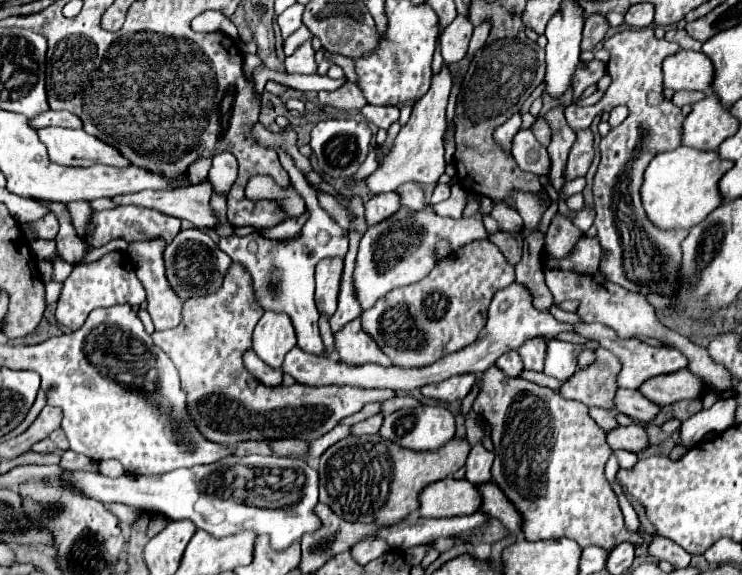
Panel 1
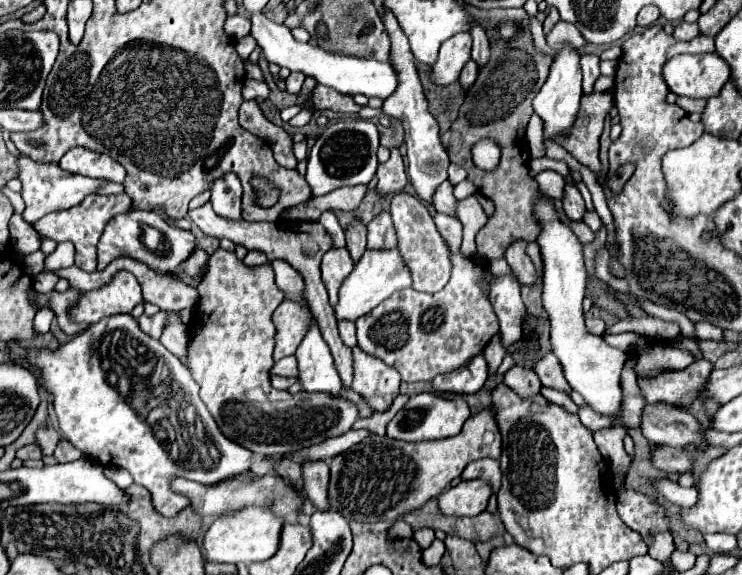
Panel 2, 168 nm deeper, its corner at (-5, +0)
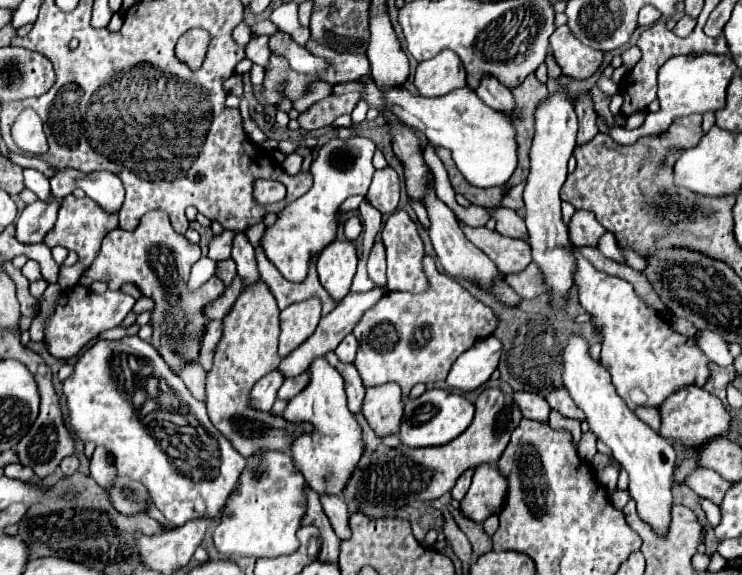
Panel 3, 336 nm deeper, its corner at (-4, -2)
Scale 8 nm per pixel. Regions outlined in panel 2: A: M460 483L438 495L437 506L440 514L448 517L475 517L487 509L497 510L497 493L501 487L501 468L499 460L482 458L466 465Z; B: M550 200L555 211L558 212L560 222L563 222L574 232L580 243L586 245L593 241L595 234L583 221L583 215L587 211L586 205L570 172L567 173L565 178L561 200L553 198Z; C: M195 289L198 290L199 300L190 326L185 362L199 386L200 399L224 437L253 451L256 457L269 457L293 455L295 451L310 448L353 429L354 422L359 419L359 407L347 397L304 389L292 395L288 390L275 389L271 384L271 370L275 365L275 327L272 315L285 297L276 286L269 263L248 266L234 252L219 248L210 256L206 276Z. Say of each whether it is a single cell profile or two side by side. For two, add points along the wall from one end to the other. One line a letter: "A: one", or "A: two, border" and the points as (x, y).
A: two, border (462, 480), (479, 478), (489, 485), (491, 493), (488, 500), (488, 508)
B: two, border (561, 200), (560, 205), (570, 219), (582, 220)
C: one

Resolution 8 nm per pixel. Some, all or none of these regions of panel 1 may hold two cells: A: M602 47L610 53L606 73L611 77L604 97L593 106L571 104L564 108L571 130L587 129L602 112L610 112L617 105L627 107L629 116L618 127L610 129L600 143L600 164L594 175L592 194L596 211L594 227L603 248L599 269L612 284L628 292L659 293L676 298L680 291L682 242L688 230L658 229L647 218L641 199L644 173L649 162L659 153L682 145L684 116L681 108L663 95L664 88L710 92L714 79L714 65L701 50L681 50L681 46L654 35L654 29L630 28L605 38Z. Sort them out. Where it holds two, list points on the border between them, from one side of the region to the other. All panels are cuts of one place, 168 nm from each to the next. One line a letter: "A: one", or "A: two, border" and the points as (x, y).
A: two, border (682, 50), (670, 54), (662, 61), (661, 75), (664, 87)

